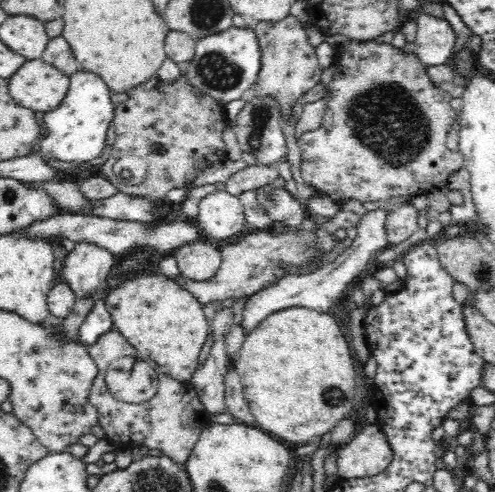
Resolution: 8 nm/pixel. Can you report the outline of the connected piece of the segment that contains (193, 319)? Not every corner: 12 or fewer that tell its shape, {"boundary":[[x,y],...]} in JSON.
{"boundary":[[159,271],[106,294],[114,328],[189,382],[211,332],[203,304]]}

